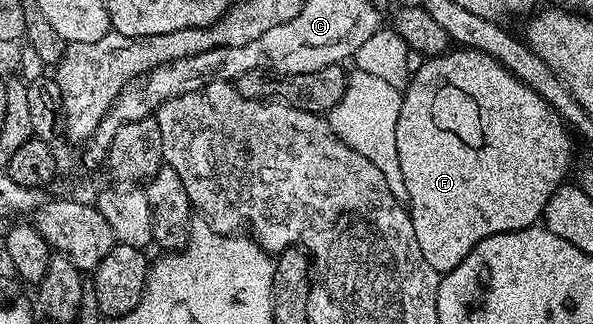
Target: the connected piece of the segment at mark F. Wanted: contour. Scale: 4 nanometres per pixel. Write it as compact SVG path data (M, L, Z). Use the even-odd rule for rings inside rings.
M456 49L444 55L427 58L419 67L417 64L409 83L402 91L400 121L396 121L396 157L400 157L400 173L404 173L404 189L408 189L412 229L416 229L416 242L420 244L420 253L424 253L424 261L428 261L432 269L445 273L460 265L460 261L464 261L464 257L468 257L468 253L473 247L480 245L484 237L535 226L545 216L552 193L563 186L565 179L562 178L570 171L570 161L574 157L573 138L575 136L568 130L568 124L527 83L518 80L500 61L488 57L488 53Z

